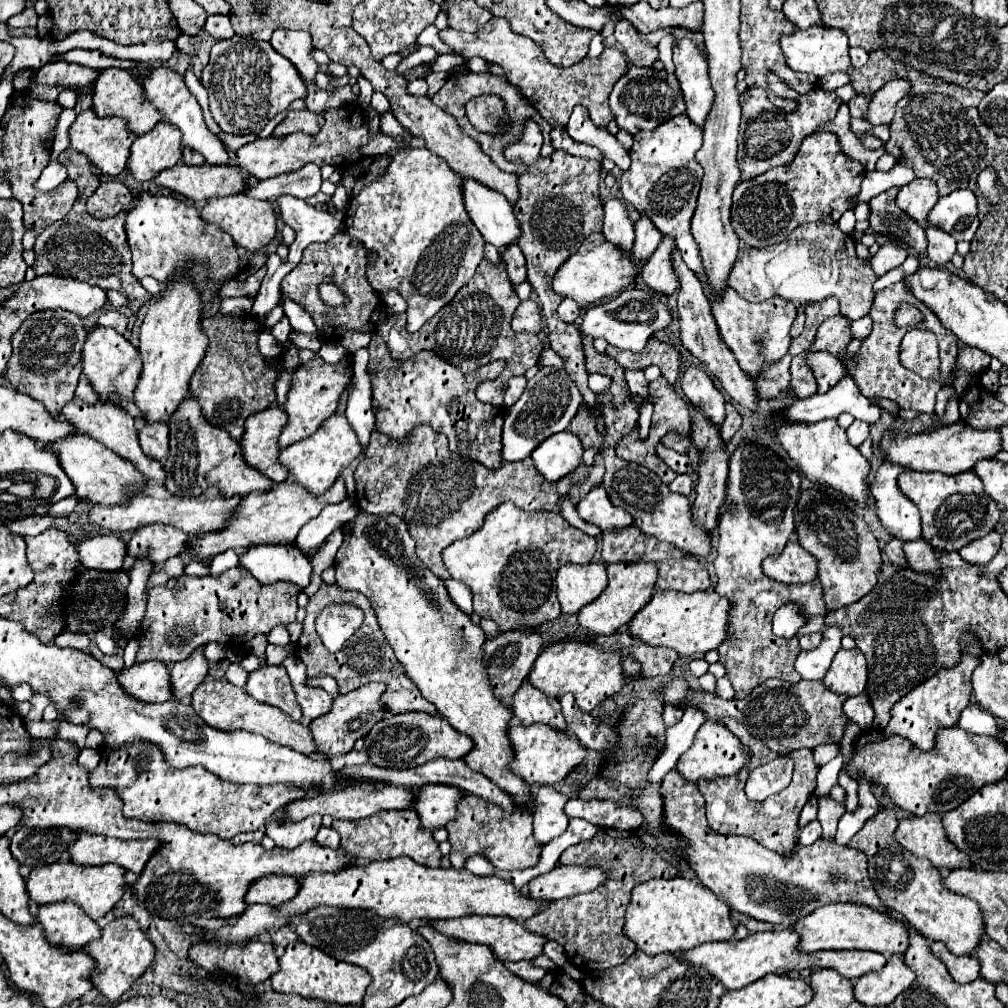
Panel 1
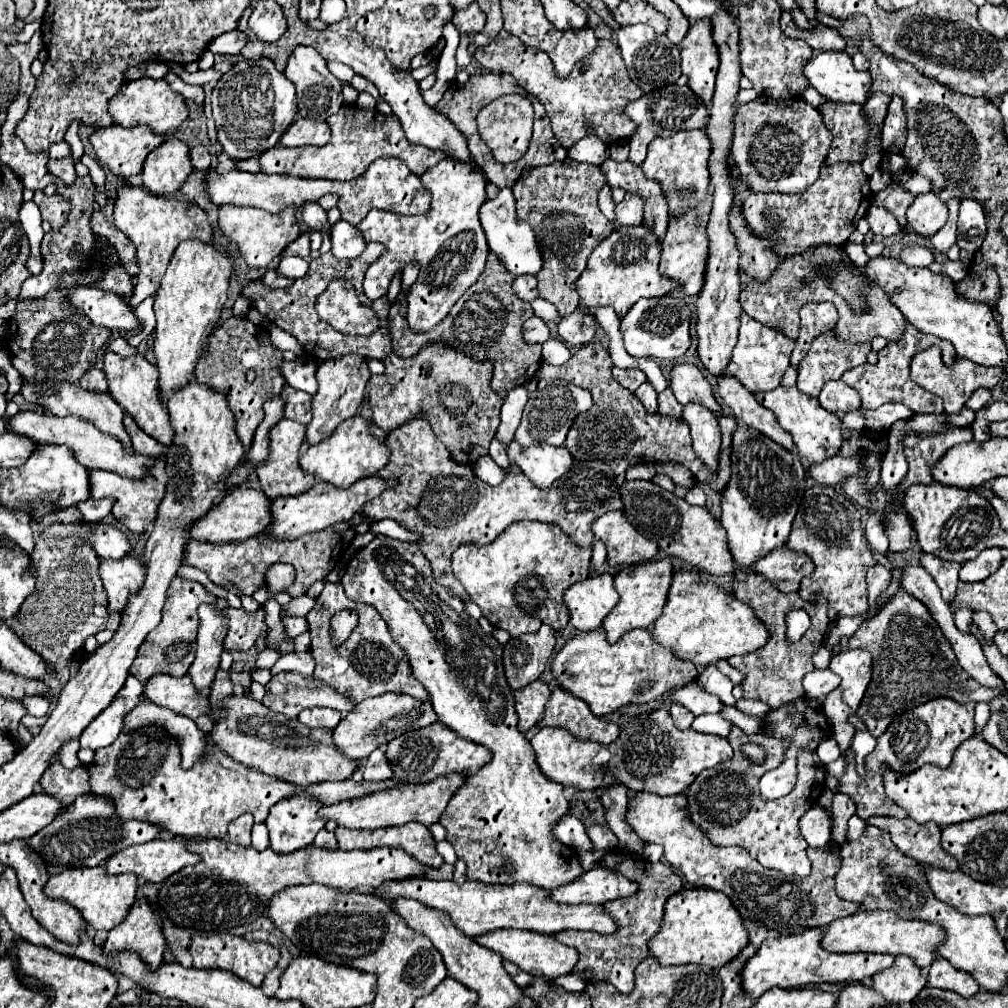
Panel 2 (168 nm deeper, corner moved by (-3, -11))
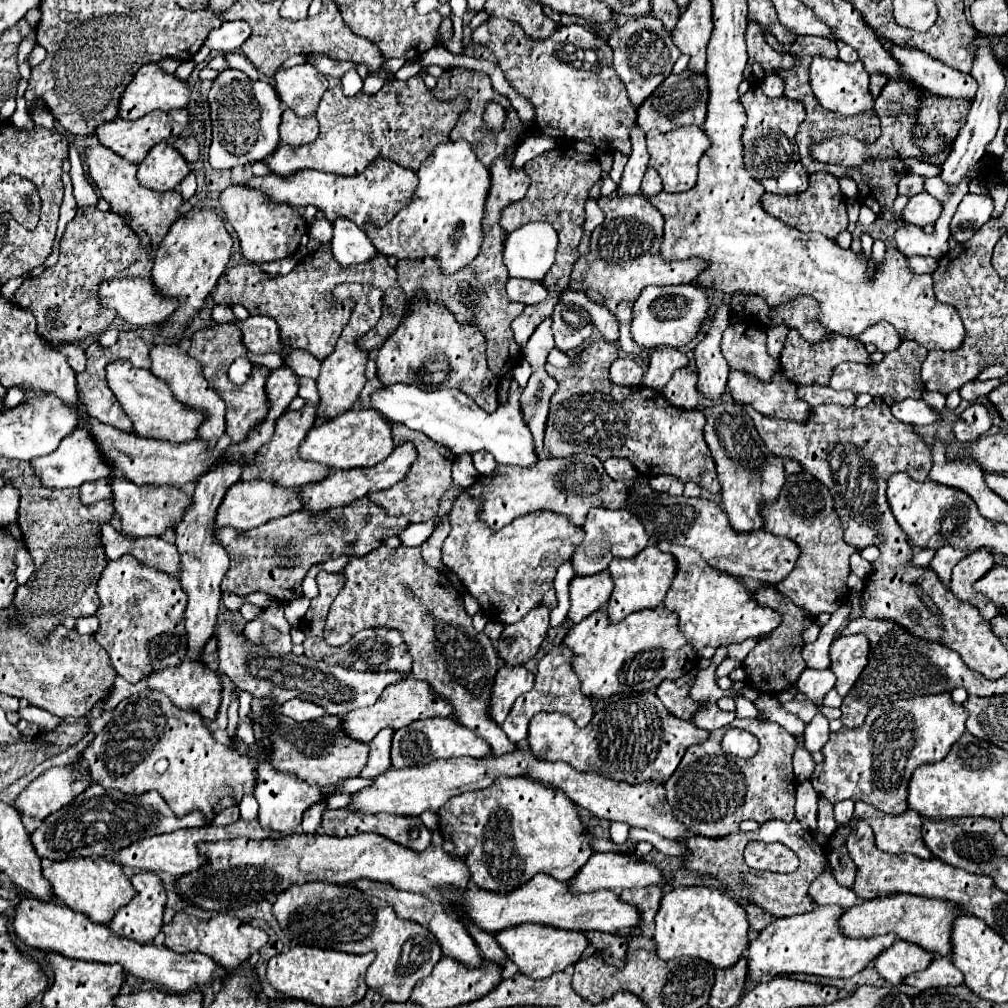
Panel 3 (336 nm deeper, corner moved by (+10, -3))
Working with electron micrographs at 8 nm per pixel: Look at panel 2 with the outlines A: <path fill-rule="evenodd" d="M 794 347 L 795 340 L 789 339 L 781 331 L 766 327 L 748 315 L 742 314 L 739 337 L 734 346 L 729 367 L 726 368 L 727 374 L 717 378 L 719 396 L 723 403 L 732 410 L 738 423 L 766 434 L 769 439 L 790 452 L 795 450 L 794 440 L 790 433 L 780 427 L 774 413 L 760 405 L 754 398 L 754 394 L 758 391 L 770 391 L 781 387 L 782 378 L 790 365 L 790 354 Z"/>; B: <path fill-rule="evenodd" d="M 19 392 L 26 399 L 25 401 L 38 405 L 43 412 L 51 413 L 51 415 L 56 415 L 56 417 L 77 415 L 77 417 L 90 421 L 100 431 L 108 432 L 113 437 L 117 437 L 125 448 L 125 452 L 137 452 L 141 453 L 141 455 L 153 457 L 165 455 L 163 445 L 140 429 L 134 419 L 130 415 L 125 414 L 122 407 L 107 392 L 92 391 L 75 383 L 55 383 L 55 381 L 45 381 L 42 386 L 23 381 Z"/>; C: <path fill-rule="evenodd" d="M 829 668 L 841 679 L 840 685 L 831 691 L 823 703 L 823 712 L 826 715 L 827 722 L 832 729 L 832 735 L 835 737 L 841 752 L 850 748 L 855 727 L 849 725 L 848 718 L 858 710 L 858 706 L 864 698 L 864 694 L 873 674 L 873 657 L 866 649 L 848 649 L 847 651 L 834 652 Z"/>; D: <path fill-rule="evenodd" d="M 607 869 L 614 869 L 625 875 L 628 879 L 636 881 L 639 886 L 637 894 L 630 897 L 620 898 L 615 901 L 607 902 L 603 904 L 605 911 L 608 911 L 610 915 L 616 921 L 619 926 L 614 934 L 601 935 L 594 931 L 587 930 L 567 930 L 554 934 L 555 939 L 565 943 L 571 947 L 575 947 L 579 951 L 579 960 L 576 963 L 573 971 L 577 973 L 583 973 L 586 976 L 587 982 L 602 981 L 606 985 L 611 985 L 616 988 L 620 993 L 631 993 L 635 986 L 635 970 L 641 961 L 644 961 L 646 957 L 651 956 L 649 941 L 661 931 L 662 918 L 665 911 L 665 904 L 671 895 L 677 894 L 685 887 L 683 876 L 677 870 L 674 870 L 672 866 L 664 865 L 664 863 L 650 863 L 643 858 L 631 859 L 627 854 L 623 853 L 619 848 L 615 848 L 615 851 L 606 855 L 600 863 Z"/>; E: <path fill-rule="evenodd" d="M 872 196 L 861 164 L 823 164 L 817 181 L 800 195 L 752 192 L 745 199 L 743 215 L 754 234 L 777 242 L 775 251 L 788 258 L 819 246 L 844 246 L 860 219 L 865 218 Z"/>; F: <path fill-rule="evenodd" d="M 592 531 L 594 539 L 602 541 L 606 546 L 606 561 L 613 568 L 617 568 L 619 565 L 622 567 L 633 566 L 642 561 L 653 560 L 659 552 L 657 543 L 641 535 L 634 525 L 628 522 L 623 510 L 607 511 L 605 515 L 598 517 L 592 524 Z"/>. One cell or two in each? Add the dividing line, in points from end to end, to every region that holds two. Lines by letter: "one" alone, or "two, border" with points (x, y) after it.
A: two, border (726, 374), (733, 376), (753, 394)
B: two, border (125, 414), (122, 424), (125, 433), (129, 437), (133, 451)
C: one
D: one
E: one
F: one

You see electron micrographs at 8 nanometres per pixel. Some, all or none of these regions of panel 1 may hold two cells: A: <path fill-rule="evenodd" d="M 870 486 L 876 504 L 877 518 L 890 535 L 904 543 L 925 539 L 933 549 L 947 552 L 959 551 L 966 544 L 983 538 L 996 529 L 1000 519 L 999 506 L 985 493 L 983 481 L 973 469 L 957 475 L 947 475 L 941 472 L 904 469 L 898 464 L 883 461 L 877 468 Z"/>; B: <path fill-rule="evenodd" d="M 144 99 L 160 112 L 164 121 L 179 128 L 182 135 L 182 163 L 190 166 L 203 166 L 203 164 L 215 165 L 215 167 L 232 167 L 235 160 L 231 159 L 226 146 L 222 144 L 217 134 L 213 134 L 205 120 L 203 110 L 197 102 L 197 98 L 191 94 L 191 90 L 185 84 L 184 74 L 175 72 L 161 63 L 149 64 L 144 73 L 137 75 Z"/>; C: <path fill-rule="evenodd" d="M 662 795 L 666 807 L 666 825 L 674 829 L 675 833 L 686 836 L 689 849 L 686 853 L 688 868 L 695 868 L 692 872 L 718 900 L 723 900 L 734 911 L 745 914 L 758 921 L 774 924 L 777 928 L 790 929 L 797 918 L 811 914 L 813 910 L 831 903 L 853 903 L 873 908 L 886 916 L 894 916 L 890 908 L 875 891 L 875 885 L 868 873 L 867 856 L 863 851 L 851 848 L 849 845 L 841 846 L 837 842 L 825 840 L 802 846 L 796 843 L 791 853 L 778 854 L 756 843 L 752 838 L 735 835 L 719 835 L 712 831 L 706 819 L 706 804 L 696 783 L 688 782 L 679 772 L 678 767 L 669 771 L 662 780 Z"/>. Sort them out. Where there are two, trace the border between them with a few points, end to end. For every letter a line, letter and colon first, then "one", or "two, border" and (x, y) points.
A: two, border (903, 468), (896, 478), (896, 486), (918, 510), (922, 538)
B: two, border (182, 147), (189, 147), (197, 151), (203, 157), (205, 163)
C: one

